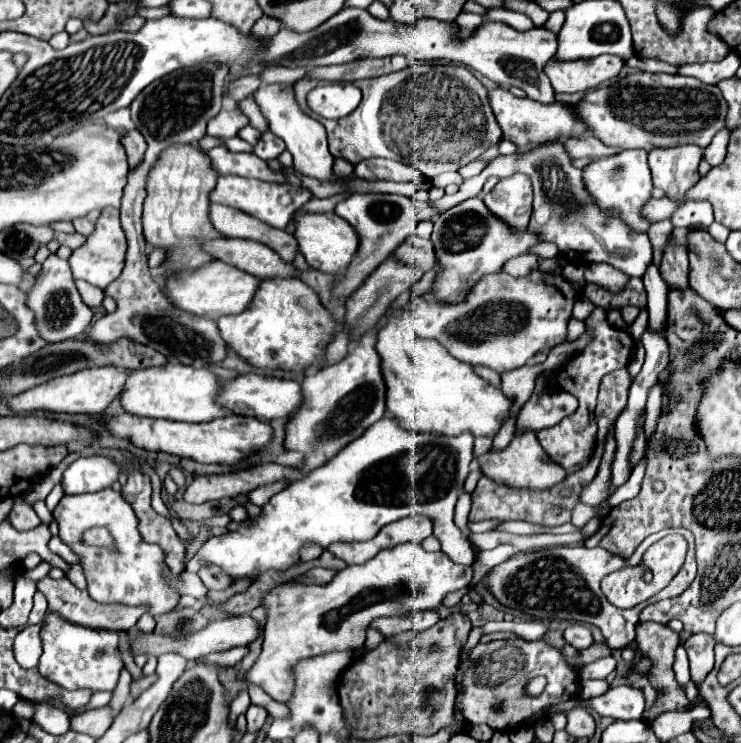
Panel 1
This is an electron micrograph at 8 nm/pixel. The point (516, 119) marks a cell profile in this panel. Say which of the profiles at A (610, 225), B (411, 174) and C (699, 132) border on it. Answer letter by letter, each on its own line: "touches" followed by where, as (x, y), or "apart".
A: touches (546, 141)
B: apart
C: touches (580, 120)

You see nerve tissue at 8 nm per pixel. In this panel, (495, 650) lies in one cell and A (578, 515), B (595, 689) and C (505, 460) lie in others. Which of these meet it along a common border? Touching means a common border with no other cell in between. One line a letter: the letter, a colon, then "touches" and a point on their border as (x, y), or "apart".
A: apart
B: touches (580, 688)
C: apart

